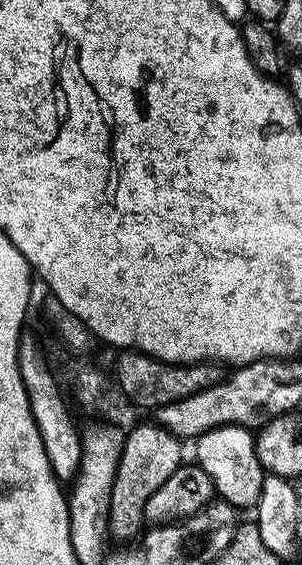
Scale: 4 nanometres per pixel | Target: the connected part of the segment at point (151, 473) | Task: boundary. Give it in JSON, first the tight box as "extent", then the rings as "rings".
{"extent":[107,424,184,540],"rings":[[[158,424],[139,426],[132,434],[128,433],[124,437],[121,460],[117,464],[117,476],[113,480],[107,521],[107,532],[112,539],[135,540],[140,537],[145,526],[145,504],[149,504],[149,496],[153,496],[153,492],[157,492],[157,488],[161,488],[161,484],[165,484],[165,480],[169,480],[169,476],[173,476],[175,469],[184,461],[183,446],[180,439]]]}

